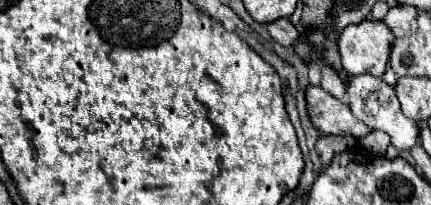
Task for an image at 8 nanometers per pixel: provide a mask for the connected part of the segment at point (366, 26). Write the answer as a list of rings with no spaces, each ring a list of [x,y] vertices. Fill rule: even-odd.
[[[363,20],[361,24],[345,26],[339,36],[343,68],[351,76],[371,74],[381,78],[387,70],[391,48],[393,32],[381,20]]]

